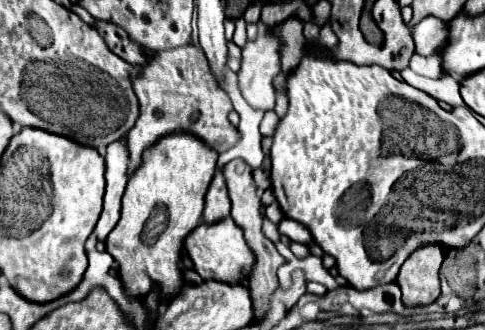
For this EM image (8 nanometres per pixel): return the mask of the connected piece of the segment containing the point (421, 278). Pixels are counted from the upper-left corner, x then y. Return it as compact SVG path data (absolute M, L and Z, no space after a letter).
M439 243L421 245L403 263L397 285L403 291L403 303L409 307L433 303L439 297L439 267L443 263L443 249Z

